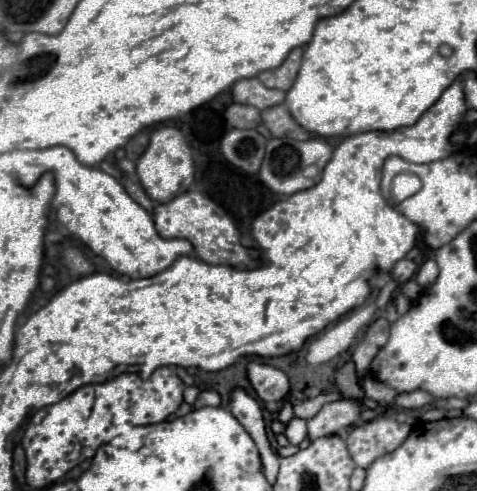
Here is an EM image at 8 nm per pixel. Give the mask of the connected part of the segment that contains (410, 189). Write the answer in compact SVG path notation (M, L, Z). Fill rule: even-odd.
M402 172L398 174L394 180L392 180L392 198L396 204L400 204L402 200L414 196L418 190L420 190L420 178L414 176L414 174L408 174L408 172Z

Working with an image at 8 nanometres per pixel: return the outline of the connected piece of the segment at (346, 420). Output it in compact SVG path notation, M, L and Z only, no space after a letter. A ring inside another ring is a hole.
M354 400L330 402L324 404L322 410L308 420L308 440L316 440L320 436L330 436L346 430L350 424L356 424L360 418L360 404Z

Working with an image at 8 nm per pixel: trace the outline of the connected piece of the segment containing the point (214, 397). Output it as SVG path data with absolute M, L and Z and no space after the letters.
M200 392L198 400L194 402L194 408L204 408L204 406L220 406L220 396L216 392Z

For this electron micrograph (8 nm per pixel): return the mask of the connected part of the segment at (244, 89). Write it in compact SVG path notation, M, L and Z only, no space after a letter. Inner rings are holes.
M248 78L248 80L238 80L232 86L232 100L238 104L248 104L258 110L264 110L274 104L280 104L284 100L284 92L266 88L258 78Z

